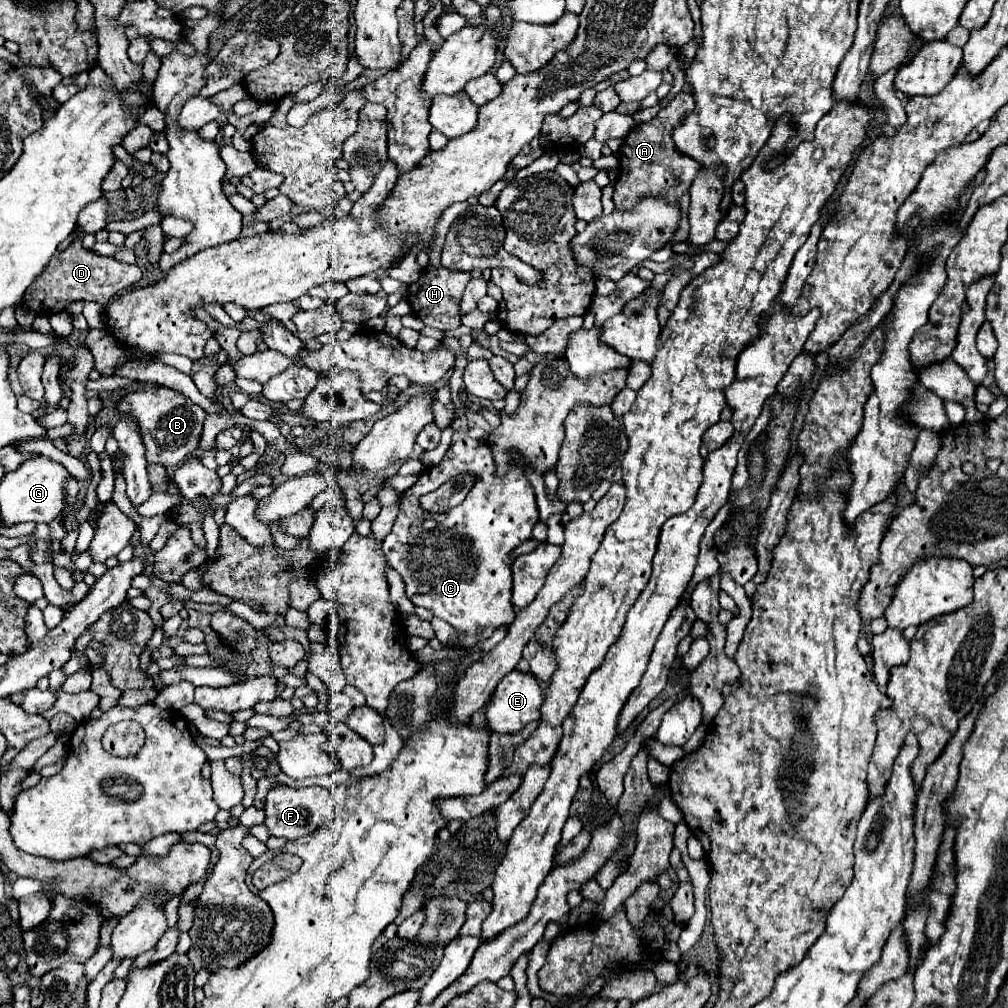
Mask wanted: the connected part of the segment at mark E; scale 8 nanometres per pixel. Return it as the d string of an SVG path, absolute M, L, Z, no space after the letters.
M511 671L507 673L495 691L495 697L491 701L491 705L487 707L487 725L495 731L495 733L517 733L521 731L527 723L531 721L539 721L541 713L539 707L543 703L543 691L537 683L537 679L531 673L519 673L519 671Z

